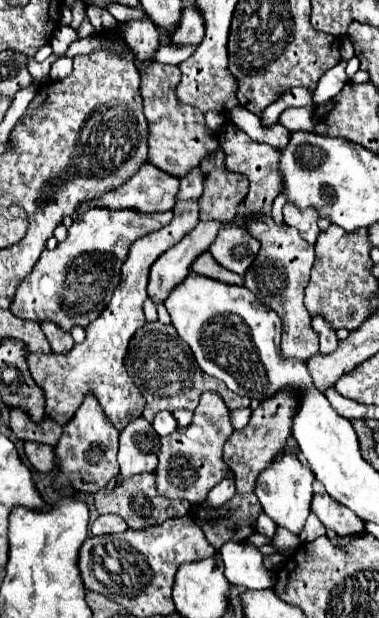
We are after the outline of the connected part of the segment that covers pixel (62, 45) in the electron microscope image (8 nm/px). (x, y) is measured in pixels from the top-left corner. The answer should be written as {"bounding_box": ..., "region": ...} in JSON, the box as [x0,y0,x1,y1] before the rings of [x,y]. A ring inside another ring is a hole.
{"bounding_box":[52,26,78,56],"region":[[[58,26],[56,30],[54,30],[54,36],[52,36],[52,54],[54,56],[64,56],[66,54],[66,50],[68,50],[68,46],[76,40],[78,36],[76,36],[76,30],[74,28],[70,28],[70,26]]]}

